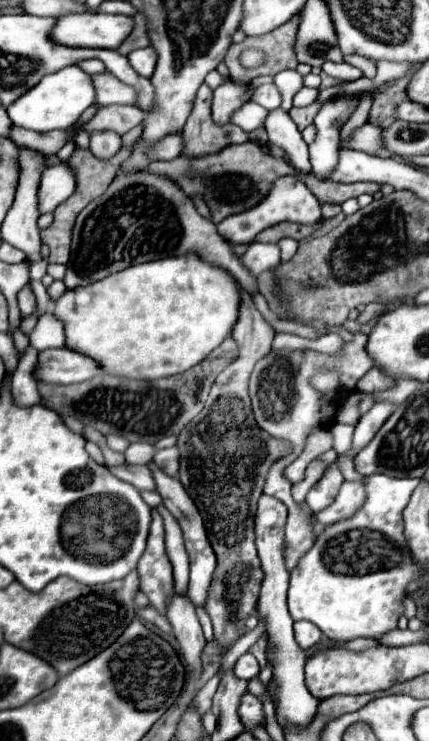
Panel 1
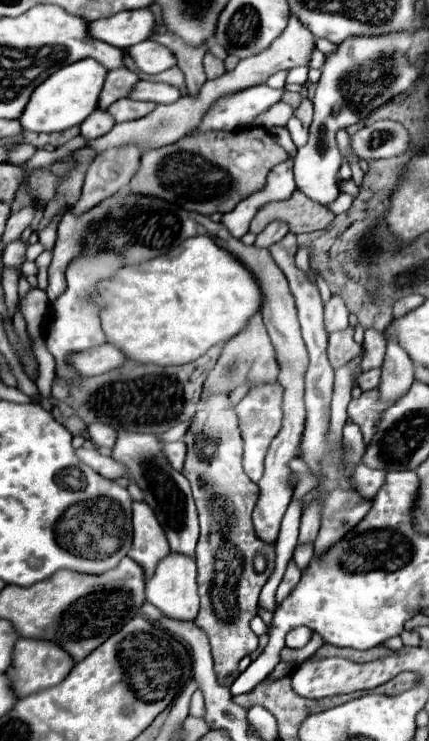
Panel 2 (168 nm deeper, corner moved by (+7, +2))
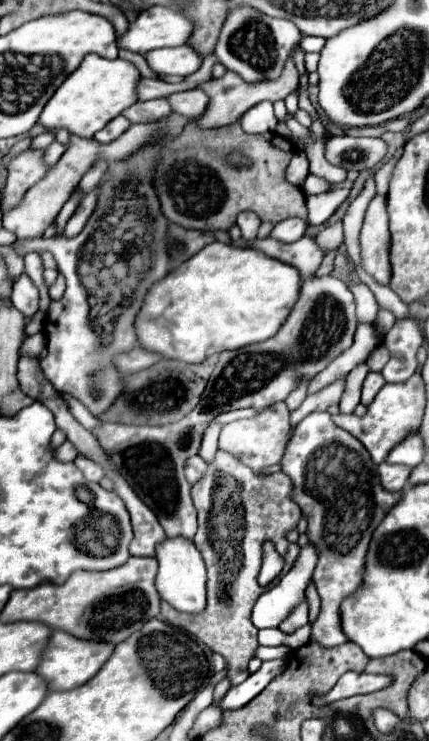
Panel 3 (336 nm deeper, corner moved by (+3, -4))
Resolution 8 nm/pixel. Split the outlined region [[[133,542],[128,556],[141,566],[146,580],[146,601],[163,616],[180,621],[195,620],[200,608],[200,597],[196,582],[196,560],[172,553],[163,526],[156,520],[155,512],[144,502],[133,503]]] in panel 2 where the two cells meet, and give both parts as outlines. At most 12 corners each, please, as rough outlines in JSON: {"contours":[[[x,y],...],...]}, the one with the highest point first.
{"contours":[[[144,502],[133,503],[128,556],[151,579],[171,552],[163,526]],[[170,553],[146,580],[163,616],[195,620],[196,560]]]}

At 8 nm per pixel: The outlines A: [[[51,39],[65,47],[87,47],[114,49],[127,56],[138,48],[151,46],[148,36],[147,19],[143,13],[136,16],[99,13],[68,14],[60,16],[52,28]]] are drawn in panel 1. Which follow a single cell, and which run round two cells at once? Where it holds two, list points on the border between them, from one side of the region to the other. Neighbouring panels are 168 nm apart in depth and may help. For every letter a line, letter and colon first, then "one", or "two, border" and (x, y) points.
A: two, border (133, 16), (133, 29), (117, 49)

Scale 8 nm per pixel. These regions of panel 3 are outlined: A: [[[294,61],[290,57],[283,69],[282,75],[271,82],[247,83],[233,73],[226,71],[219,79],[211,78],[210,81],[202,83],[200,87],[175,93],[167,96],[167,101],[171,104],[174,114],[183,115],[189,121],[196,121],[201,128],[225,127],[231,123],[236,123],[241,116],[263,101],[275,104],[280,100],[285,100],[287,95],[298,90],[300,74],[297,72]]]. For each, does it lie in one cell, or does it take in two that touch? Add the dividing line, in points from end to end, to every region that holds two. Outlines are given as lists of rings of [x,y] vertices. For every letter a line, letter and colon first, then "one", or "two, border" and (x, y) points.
A: two, border (199, 87), (209, 97), (209, 103), (205, 112), (194, 120)

